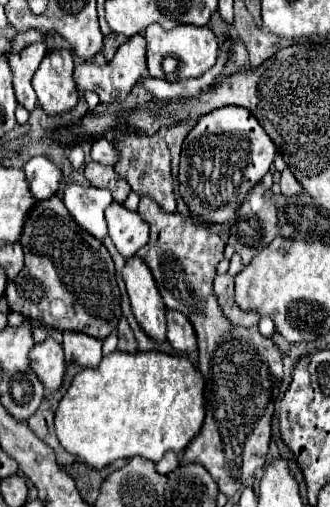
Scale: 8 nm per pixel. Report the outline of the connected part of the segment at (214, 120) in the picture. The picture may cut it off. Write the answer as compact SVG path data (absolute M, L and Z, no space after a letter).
M240 106L212 110L200 116L184 140L180 156L180 194L194 216L206 222L228 222L234 218L248 190L270 170L274 154L276 146L250 110Z

